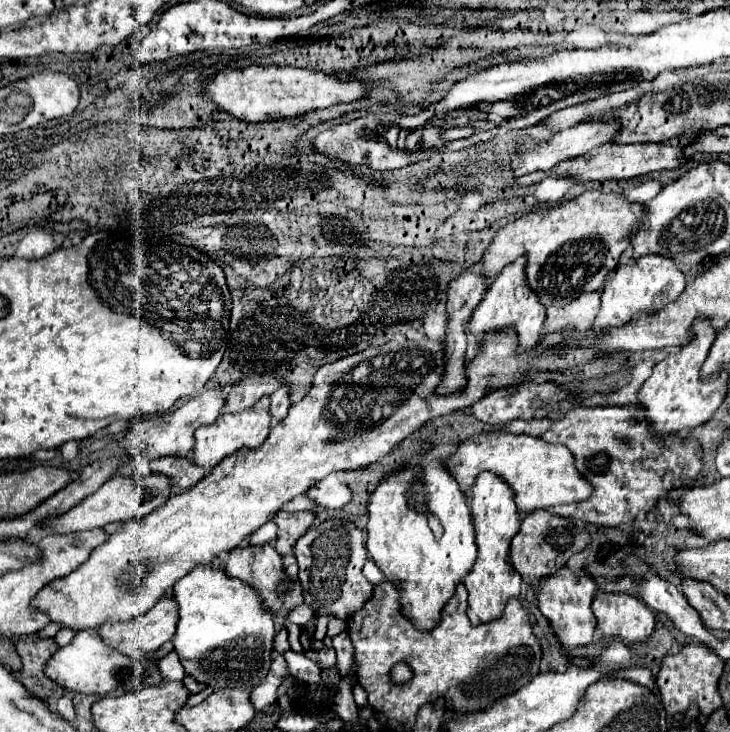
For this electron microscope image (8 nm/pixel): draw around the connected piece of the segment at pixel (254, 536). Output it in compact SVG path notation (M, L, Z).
M267 521L261 525L257 531L249 535L249 545L265 545L265 543L275 543L277 539L277 525L273 521Z

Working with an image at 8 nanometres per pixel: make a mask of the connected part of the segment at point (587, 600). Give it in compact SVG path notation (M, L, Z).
M563 567L557 575L543 577L543 581L539 583L539 593L537 593L539 611L549 621L553 635L557 637L557 641L565 651L571 651L575 647L585 647L593 639L593 631L597 625L591 611L595 589L597 585L589 575L585 575L583 571L573 573L567 567Z

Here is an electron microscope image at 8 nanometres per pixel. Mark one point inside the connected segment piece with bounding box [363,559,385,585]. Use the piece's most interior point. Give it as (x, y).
(370, 570)

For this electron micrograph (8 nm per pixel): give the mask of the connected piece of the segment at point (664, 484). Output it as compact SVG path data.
M638 405L577 407L573 411L561 413L551 423L551 427L539 435L543 441L563 443L573 453L577 471L593 485L591 497L587 501L581 501L571 517L605 527L629 523L637 517L637 511L651 511L661 495L675 487L689 485L699 475L703 467L703 451L697 439L689 439L689 433L677 433L675 437L663 437L663 441L655 441L651 433L647 433L647 425L635 425L635 419L631 419L631 413L637 411Z

